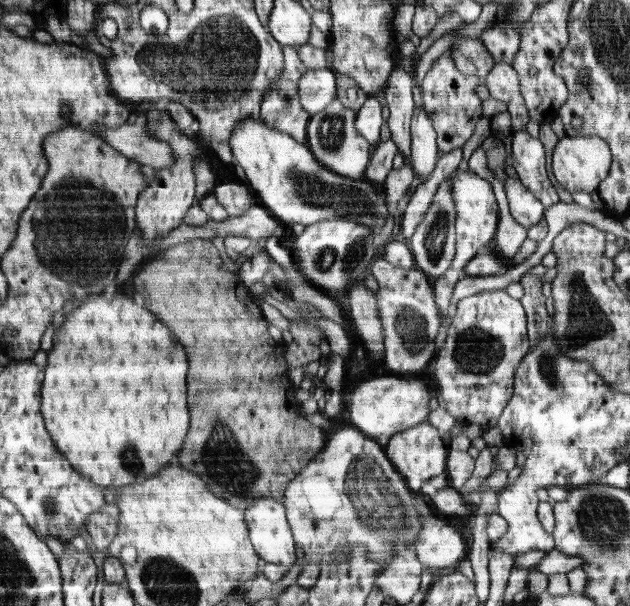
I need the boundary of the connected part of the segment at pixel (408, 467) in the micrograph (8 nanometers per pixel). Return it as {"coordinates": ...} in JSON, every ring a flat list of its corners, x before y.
{"coordinates":[[428,421,390,436,385,446,385,452,388,453,389,460,398,469,398,472,405,475,408,487,418,493,423,484,430,482,433,477,441,475,445,471,445,467,448,467,447,447,443,443,441,433,437,433,435,425]]}

